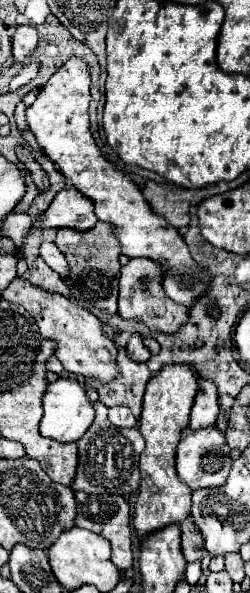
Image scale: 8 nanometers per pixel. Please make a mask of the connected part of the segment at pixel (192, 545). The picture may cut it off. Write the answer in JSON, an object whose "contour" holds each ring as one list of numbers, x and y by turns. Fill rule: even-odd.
{"contour":[[190,516,182,522,182,552,184,558,188,562,200,560,204,556,204,538,198,530,198,526,194,524,194,520,190,520]]}

